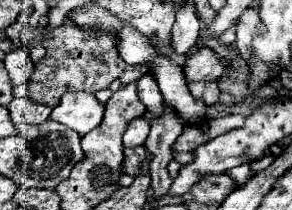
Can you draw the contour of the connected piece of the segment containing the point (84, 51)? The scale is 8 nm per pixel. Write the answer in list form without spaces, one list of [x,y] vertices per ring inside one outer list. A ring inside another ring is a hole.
[[[67,16],[63,24],[59,24],[47,36],[43,36],[41,46],[45,48],[45,56],[35,64],[33,78],[27,84],[27,100],[51,108],[57,106],[59,98],[69,90],[99,92],[103,88],[109,88],[109,84],[115,78],[119,78],[123,84],[129,84],[149,72],[147,64],[131,66],[119,56],[115,32],[83,28],[77,22],[73,22],[71,16]]]

